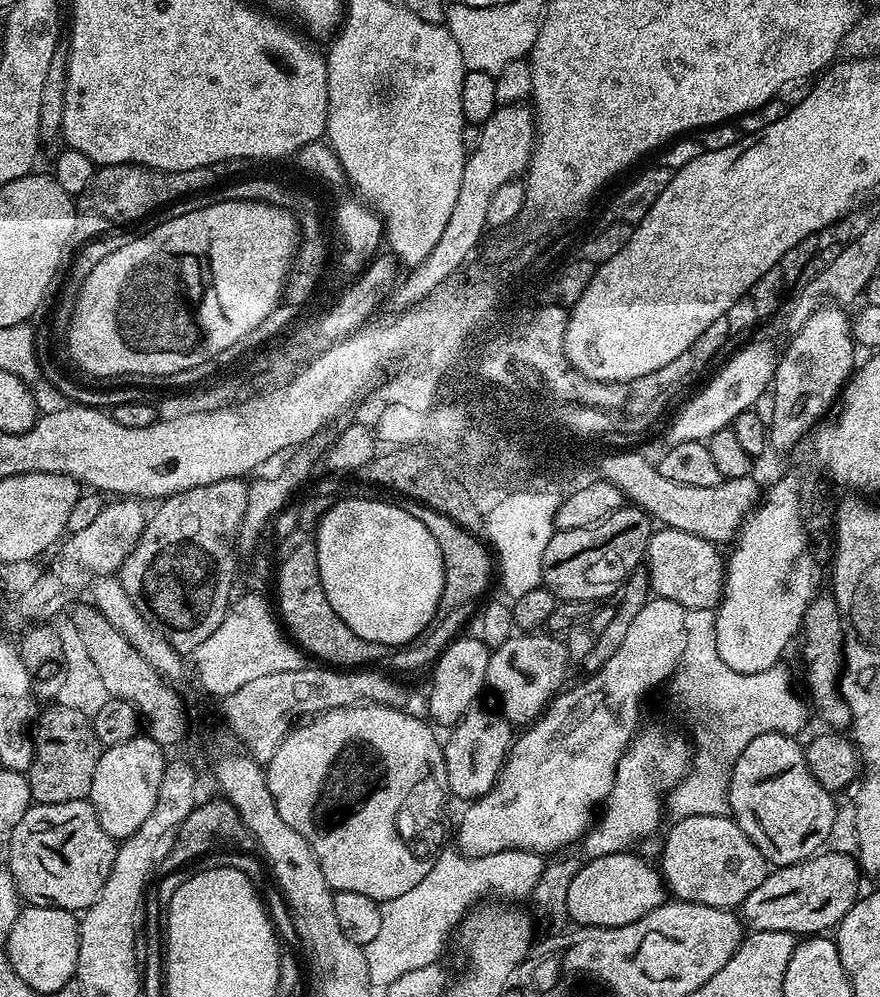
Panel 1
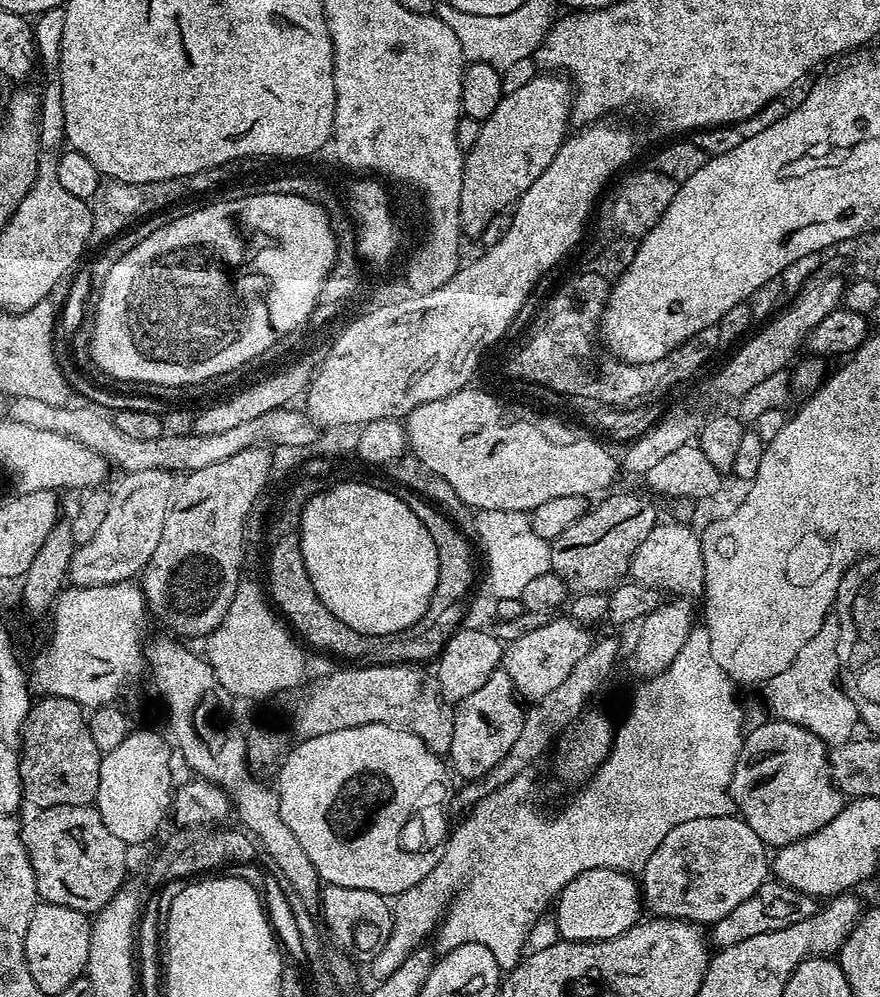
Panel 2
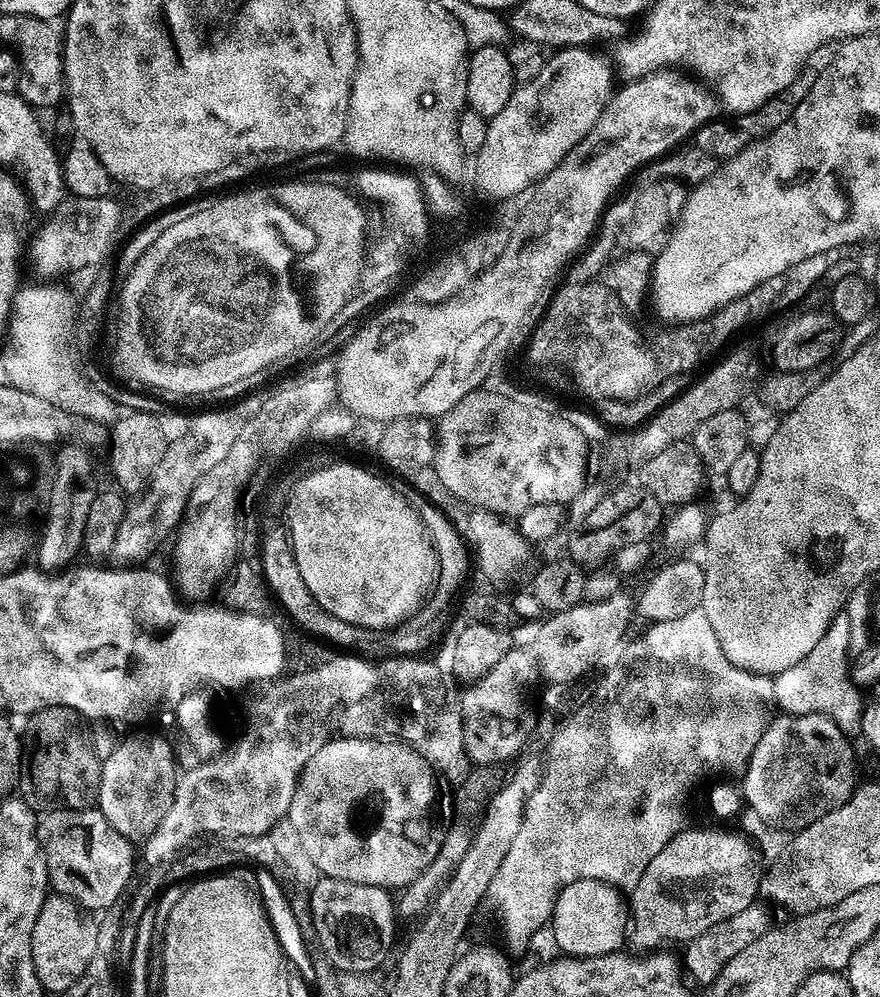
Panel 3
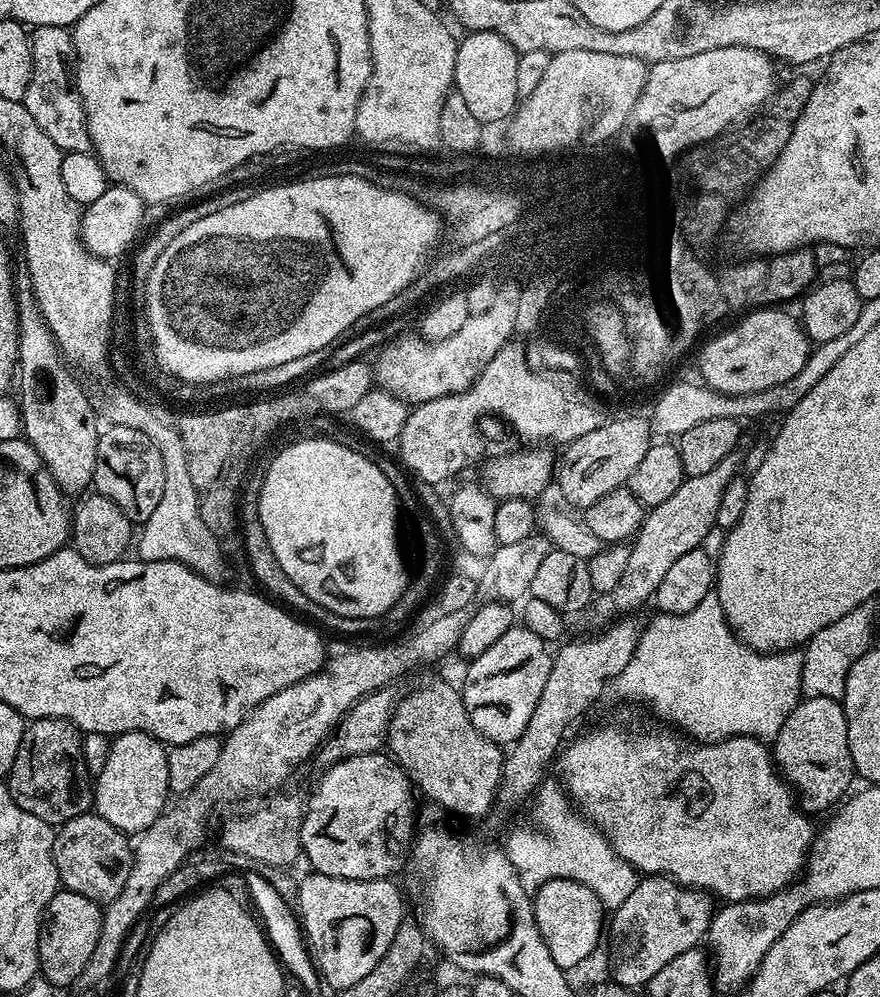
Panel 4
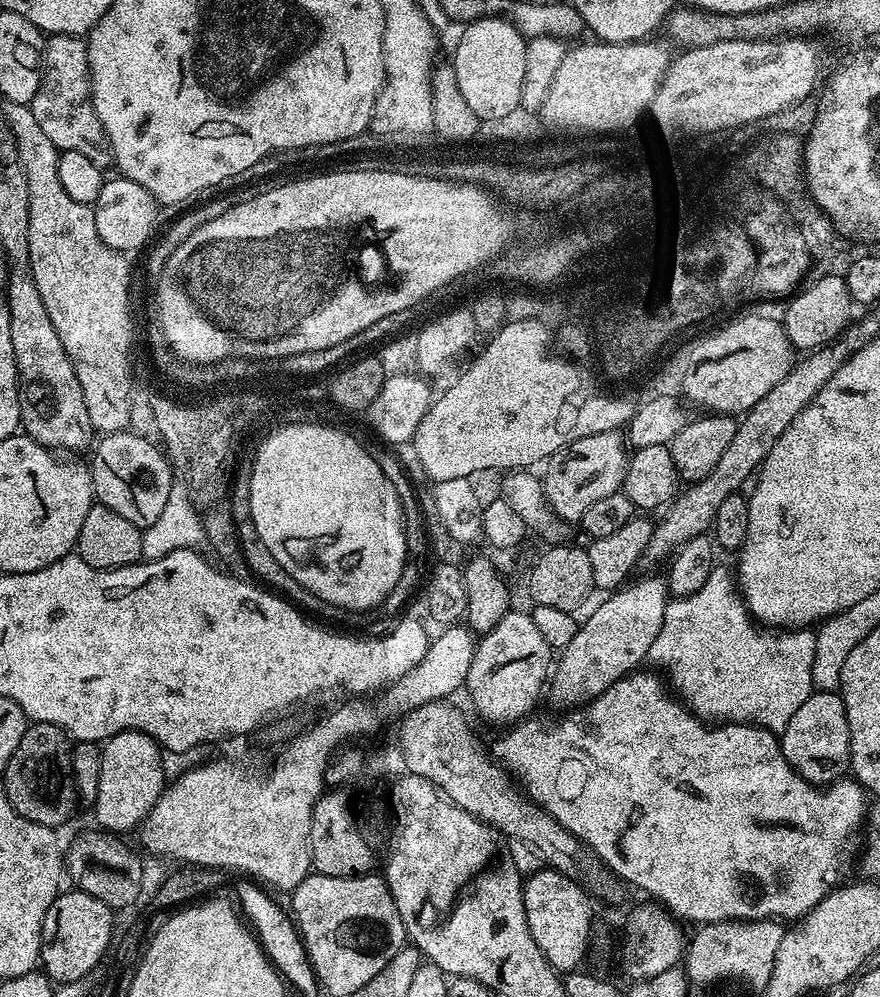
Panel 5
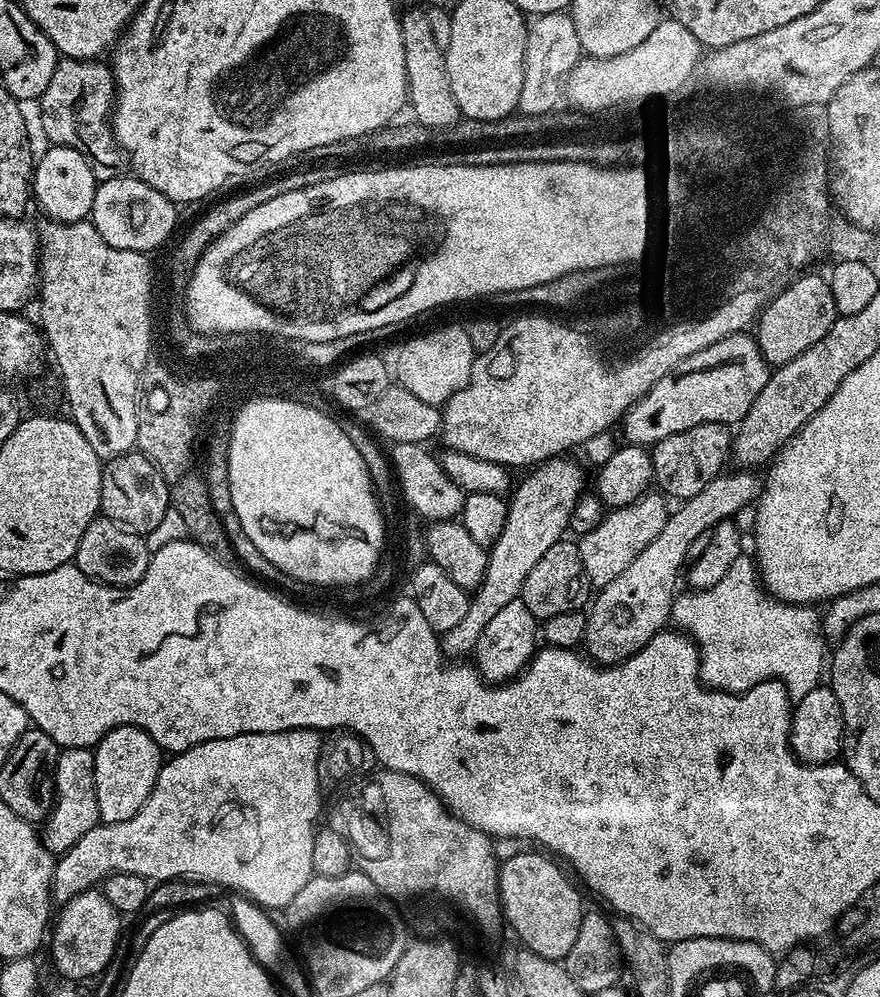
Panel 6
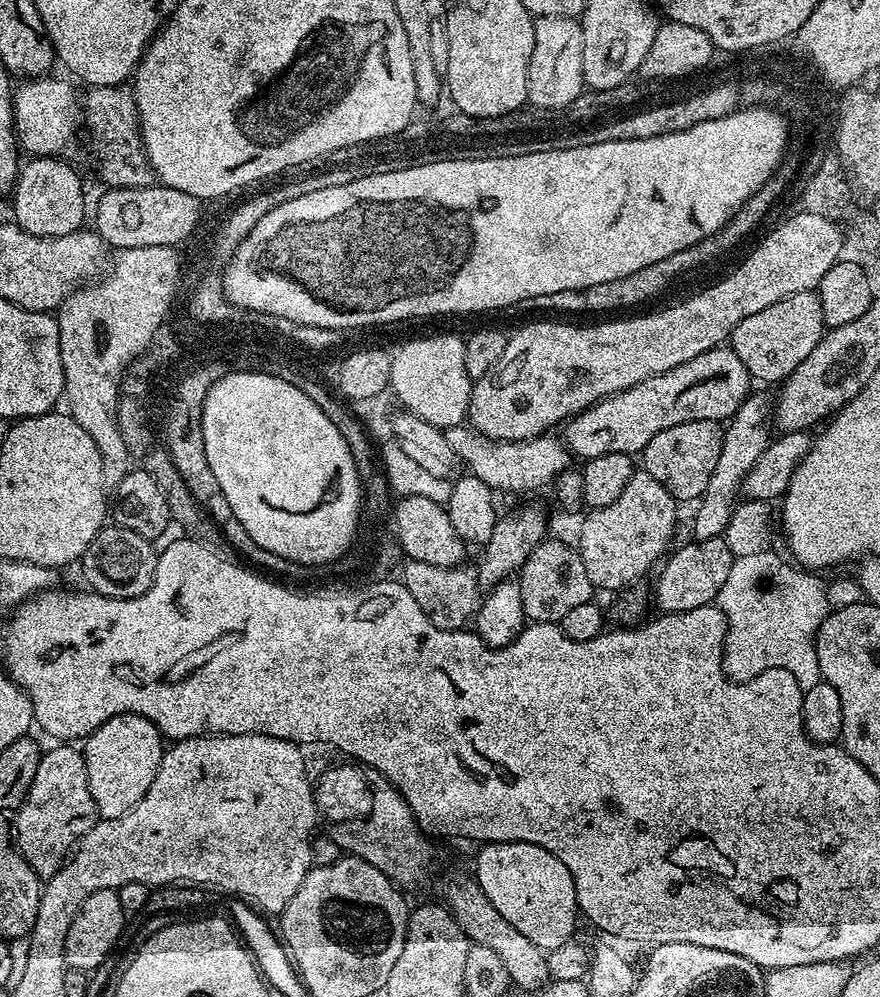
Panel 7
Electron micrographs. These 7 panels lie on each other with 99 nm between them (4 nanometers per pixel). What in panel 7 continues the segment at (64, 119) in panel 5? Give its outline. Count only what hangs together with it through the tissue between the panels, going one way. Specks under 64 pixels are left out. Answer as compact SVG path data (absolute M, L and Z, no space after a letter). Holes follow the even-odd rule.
M124 84L89 87L82 100L82 124L96 155L100 180L108 188L150 188L154 173L140 137L140 116L136 112L136 93Z

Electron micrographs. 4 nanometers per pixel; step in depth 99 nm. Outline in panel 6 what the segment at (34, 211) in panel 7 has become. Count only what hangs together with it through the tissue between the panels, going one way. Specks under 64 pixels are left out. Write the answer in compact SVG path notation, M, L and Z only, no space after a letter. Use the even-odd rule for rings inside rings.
M57 144L45 147L45 152L39 153L34 164L32 174L32 195L35 203L40 203L40 208L45 212L49 221L58 224L73 224L79 220L86 220L91 217L94 206L94 194L98 181L94 178L94 170L90 170L90 162L78 154L78 150L70 150L70 146L58 146Z

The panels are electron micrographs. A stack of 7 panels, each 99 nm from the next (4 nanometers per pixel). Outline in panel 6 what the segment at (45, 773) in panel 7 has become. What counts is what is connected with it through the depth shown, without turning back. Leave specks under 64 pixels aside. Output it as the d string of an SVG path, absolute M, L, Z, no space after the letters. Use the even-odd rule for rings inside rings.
M63 748L56 763L56 799L52 801L52 810L42 824L42 839L49 852L63 854L86 834L101 823L98 814L98 794L94 782L94 758L92 748Z

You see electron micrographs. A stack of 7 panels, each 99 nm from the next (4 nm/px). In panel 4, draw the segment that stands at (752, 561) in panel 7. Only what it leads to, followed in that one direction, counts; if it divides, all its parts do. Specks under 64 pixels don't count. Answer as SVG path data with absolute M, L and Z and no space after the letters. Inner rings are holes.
M711 594L706 596L702 602L699 602L698 606L695 606L694 610L690 610L689 613L678 614L677 616L656 614L656 617L649 624L645 623L640 633L638 646L634 650L630 662L626 662L626 670L622 670L622 674L618 674L615 678L614 689L616 688L617 694L624 700L645 700L652 707L653 714L661 716L665 720L661 720L665 725L679 730L685 737L691 738L693 741L716 744L719 740L730 739L731 736L752 736L755 740L772 742L775 741L777 734L782 730L786 718L790 718L790 714L802 699L803 660L804 652L800 650L765 654L756 652L753 648L747 648L732 632L731 626L725 620L720 599L715 594Z

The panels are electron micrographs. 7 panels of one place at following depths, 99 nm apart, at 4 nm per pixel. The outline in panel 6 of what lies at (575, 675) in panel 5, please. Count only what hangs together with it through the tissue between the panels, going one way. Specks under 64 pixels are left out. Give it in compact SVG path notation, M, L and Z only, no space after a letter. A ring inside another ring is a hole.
M756 470L735 471L725 471L714 477L706 490L698 490L698 494L689 500L679 501L671 509L658 538L654 538L654 542L650 542L650 546L646 546L646 550L642 550L642 554L638 554L638 558L614 578L614 582L595 593L586 612L588 625L583 642L583 647L588 648L587 655L595 663L605 666L620 664L642 650L654 634L665 631L672 615L672 602L678 595L676 579L679 576L681 579L694 538L703 531L711 532L718 522L733 519L743 508L755 505L760 499L764 488L761 473Z

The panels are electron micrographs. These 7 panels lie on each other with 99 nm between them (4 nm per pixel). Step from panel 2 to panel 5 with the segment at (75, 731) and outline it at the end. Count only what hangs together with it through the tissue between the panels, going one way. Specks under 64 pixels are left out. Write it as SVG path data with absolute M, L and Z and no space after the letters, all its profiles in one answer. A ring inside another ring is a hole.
M29 723L26 734L22 734L22 742L18 742L18 750L10 758L6 770L2 774L2 786L6 790L6 798L10 806L22 818L30 822L38 822L47 828L59 829L72 816L72 807L77 807L76 786L72 783L72 754L69 737L58 726L53 724Z

